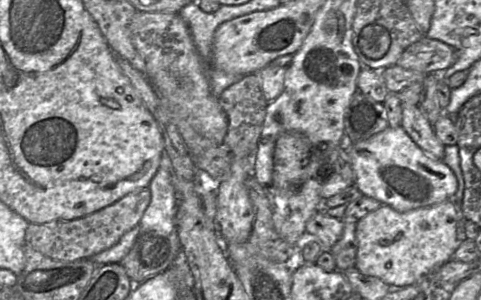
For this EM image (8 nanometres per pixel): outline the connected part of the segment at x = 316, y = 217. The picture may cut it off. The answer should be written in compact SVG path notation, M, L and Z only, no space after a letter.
M324 210L317 211L306 223L306 235L317 240L325 249L331 249L344 231L342 219L329 216Z

